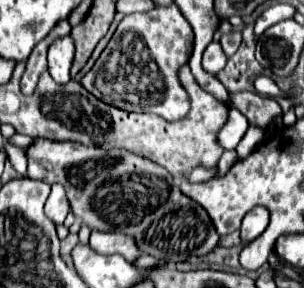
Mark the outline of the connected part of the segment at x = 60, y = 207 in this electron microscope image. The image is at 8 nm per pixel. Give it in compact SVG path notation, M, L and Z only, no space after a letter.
M52 184L52 192L46 200L46 206L44 206L44 212L48 214L48 218L60 226L64 222L64 218L68 216L70 212L70 206L68 206L68 200L66 200L66 194L64 194L64 188L60 184Z

